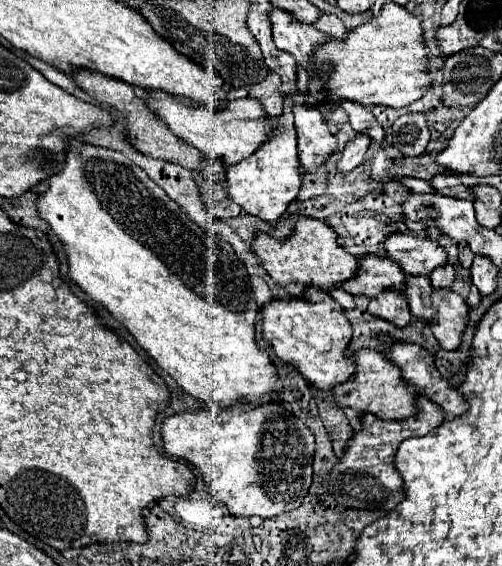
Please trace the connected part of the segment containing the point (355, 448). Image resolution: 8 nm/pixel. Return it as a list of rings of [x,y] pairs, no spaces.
[[[425,396],[417,398],[417,406],[417,416],[411,416],[407,420],[381,420],[373,414],[365,414],[361,420],[363,428],[355,432],[355,438],[349,442],[343,458],[339,458],[333,466],[331,476],[323,476],[323,494],[307,494],[307,498],[325,500],[331,502],[331,506],[343,506],[343,510],[355,510],[359,514],[373,514],[375,520],[385,518],[391,510],[395,510],[395,506],[405,498],[401,474],[395,470],[393,464],[399,444],[411,436],[427,436],[445,420],[445,412],[441,410],[441,406],[427,400]]]

